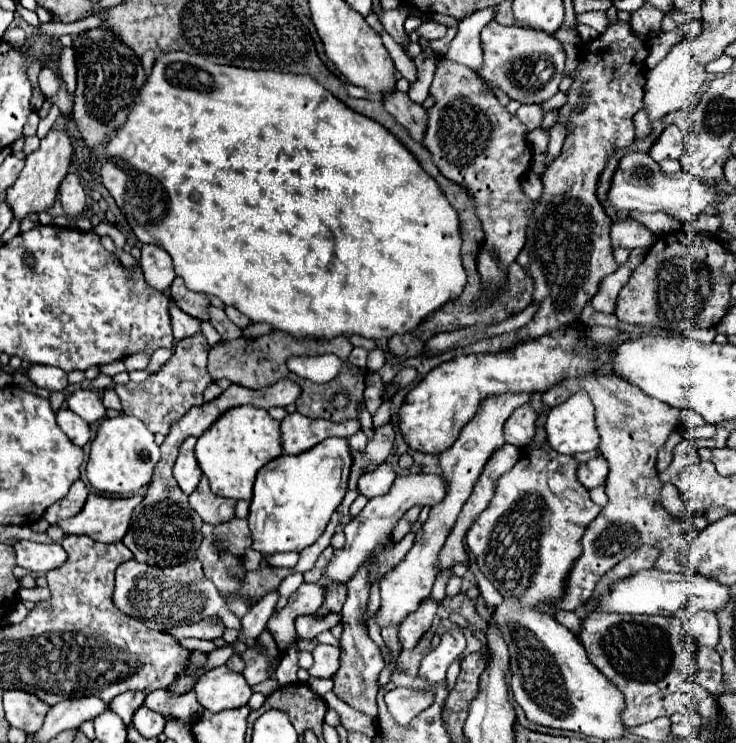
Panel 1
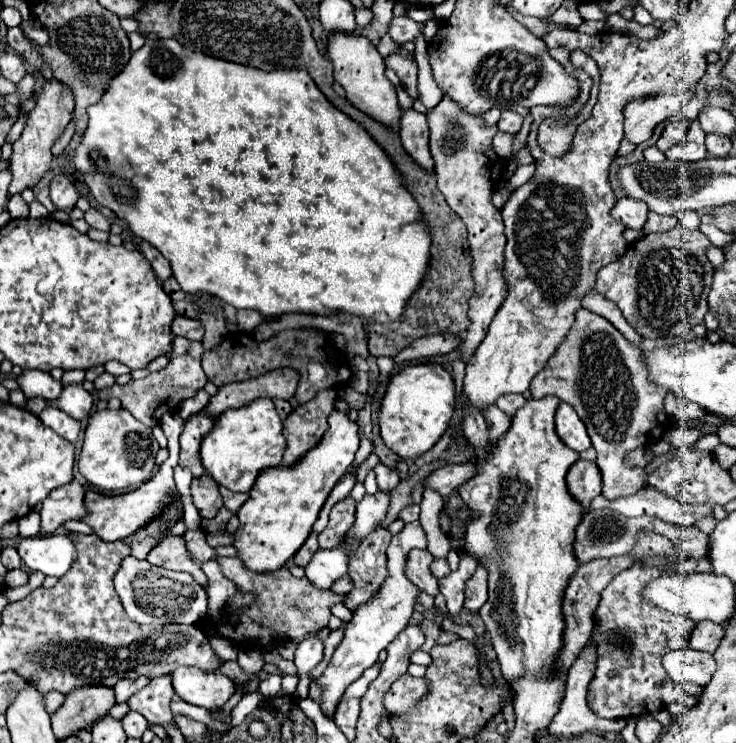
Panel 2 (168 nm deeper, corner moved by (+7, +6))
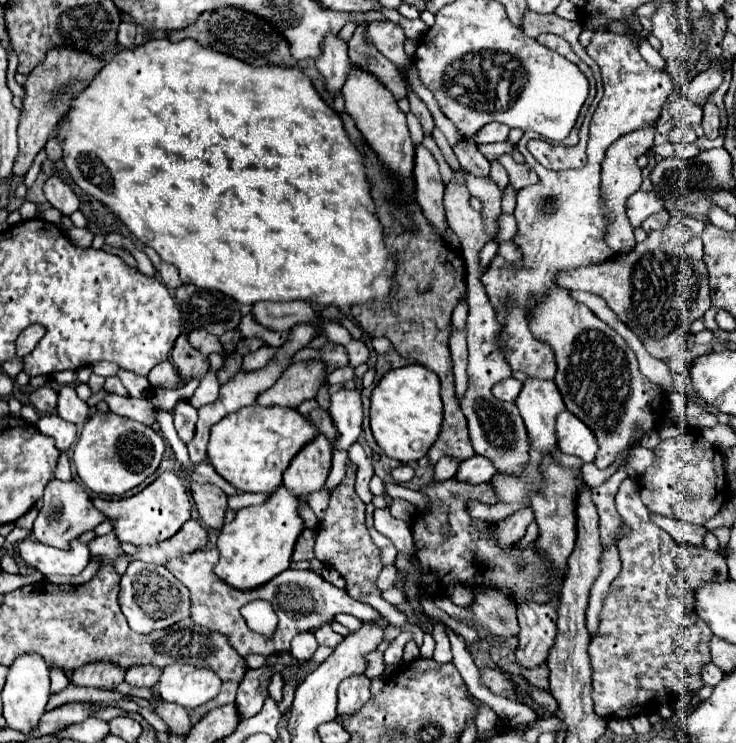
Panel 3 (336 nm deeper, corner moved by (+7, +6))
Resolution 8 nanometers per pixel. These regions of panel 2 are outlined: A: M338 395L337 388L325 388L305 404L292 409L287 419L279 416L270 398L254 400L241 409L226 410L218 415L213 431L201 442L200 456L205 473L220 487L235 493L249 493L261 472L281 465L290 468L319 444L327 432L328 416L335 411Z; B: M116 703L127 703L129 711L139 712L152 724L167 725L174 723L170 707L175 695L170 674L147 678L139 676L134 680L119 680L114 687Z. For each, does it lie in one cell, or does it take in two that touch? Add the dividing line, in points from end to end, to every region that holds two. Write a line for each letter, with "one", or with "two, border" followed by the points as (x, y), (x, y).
A: two, border (284, 419), (283, 435), (286, 447), (282, 455), (282, 464)
B: two, border (150, 679), (141, 689), (125, 701)

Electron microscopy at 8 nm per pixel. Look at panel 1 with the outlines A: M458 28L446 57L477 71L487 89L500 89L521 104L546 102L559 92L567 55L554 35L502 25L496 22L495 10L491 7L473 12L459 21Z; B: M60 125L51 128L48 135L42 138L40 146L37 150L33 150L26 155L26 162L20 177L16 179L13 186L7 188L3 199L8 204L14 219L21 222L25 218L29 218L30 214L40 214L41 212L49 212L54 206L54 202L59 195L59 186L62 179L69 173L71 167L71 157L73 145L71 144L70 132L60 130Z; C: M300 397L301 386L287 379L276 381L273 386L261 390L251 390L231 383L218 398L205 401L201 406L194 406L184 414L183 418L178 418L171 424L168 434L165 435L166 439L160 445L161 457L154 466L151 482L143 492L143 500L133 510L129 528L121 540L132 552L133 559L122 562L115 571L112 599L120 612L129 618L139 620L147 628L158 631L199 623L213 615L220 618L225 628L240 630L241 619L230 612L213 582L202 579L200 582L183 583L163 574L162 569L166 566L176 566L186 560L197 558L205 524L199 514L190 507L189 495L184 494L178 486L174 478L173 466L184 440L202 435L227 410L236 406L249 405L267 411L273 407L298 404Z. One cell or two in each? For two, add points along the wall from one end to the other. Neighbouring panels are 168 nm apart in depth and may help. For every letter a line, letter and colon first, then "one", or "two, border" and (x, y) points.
A: two, border (494, 19), (481, 30), (482, 64), (476, 70)
B: one
C: two, border (133, 559), (156, 565), (161, 569)

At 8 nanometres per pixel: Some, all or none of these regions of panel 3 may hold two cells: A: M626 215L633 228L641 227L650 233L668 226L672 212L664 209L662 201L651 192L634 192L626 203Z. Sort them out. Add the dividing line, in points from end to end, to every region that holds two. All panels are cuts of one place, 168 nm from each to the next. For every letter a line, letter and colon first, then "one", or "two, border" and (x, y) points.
A: two, border (664, 209), (651, 213), (640, 226)

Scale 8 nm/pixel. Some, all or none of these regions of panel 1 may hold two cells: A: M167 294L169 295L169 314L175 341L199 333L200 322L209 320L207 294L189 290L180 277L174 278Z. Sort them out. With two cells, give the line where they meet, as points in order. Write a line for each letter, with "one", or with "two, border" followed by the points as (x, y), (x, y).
A: two, border (169, 297), (185, 313), (201, 320)

